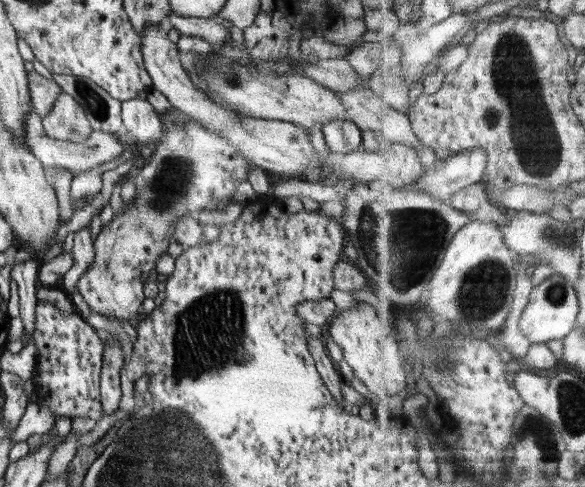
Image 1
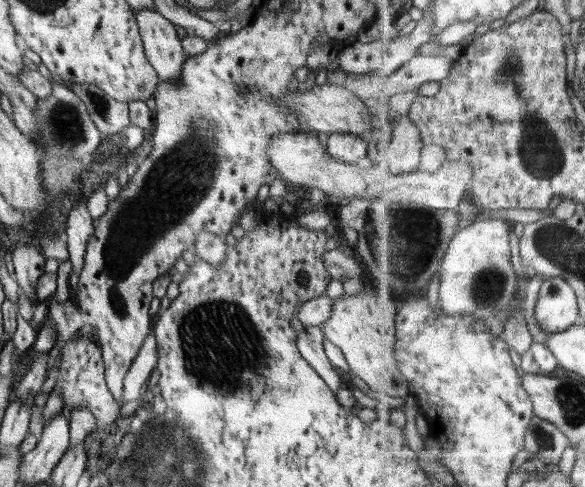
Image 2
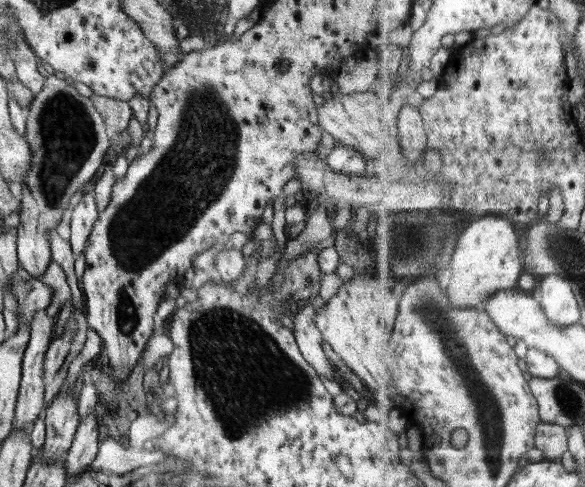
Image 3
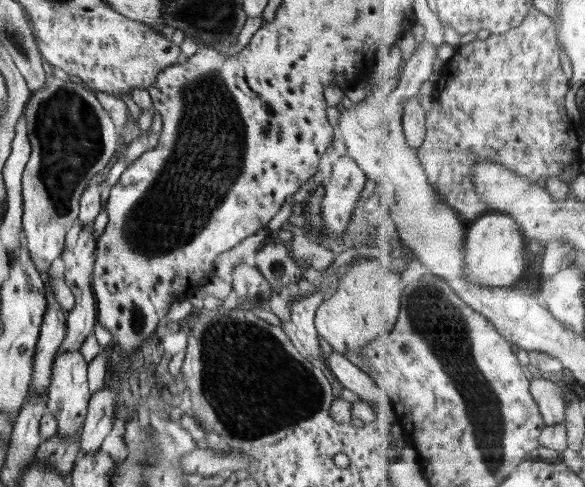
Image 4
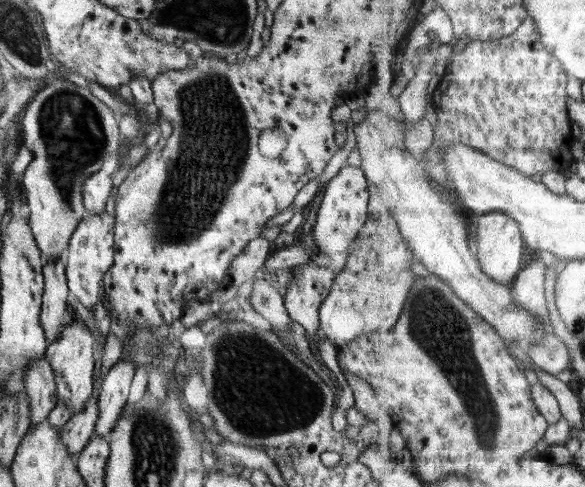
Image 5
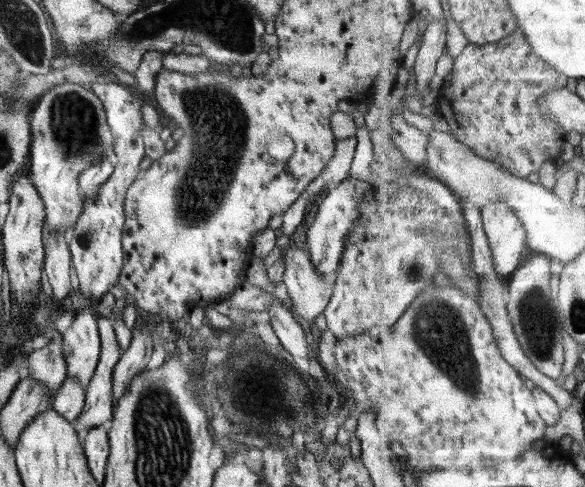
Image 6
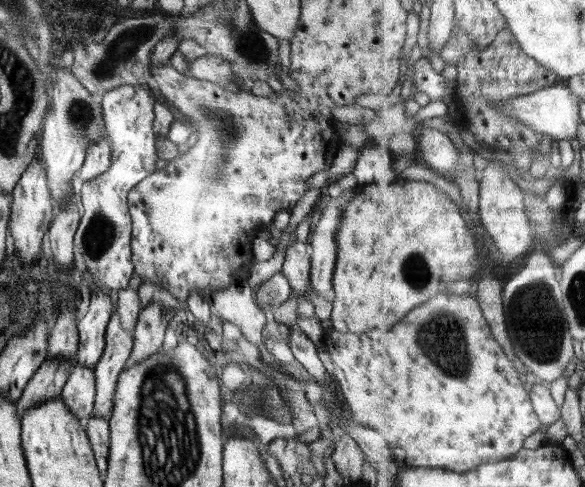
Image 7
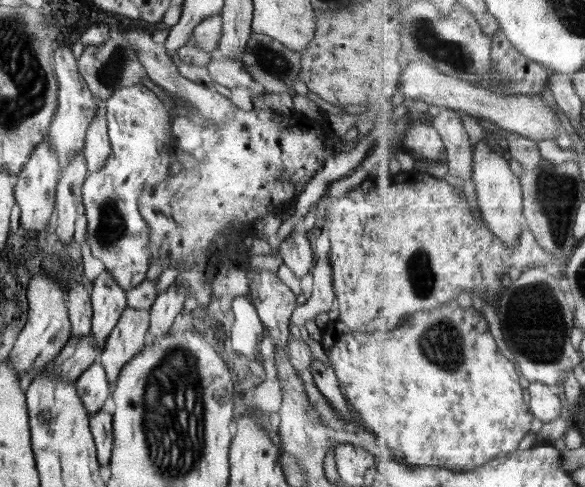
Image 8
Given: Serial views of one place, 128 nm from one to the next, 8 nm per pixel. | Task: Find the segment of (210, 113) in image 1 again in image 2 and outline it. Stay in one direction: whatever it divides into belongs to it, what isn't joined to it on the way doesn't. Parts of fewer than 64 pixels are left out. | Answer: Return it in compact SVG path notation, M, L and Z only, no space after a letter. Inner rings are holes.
M145 9L134 14L146 58L156 70L159 82L176 84L187 55L175 26L156 10ZM304 131L274 135L266 151L270 164L276 168L279 178L283 181L308 189L318 187L338 202L340 197L337 196L351 196L352 199L348 200L373 199L413 205L418 203L435 209L457 210L467 197L468 188L472 186L476 176L474 165L462 159L448 160L438 172L420 170L404 174L394 174L390 169L380 169L370 163L346 163L332 158L327 149L320 144L316 134Z

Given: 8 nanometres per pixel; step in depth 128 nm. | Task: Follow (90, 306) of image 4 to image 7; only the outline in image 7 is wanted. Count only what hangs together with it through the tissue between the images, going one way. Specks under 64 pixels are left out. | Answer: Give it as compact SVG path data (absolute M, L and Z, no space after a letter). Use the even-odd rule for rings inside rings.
M120 85L98 97L103 111L104 130L112 141L111 164L105 173L82 185L79 199L82 218L73 238L73 249L79 264L93 286L126 289L134 273L128 192L142 179L156 172L156 161L159 159L153 113L156 100L149 91L142 85Z

